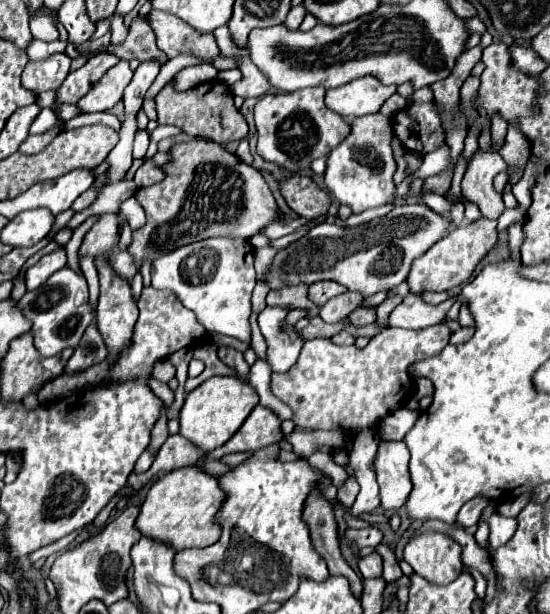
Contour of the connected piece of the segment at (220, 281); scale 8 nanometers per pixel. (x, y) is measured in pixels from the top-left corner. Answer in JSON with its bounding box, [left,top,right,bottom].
[151,237,255,341]

